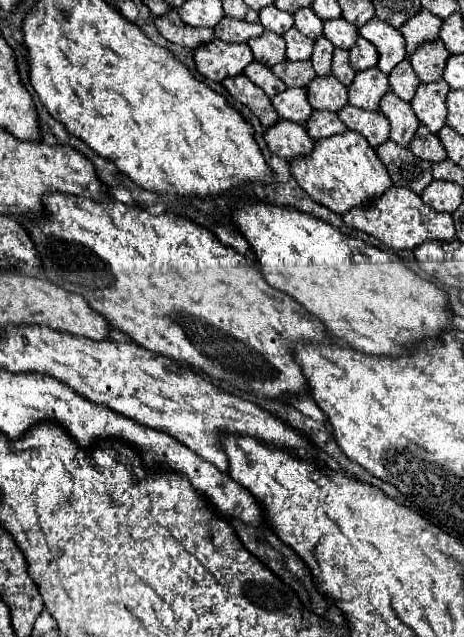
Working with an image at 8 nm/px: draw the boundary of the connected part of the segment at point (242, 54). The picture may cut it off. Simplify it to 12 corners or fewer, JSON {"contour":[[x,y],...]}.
{"contour":[[213,39],[193,49],[203,77],[241,75],[253,53]]}

